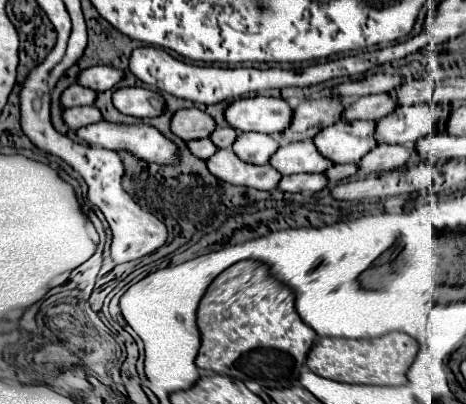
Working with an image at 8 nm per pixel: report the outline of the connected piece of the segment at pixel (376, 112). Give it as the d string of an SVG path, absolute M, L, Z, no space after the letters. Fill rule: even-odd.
M367 95L367 97L359 97L355 101L351 101L345 109L345 119L371 119L371 121L379 121L387 115L391 115L391 111L395 111L395 97L391 95Z

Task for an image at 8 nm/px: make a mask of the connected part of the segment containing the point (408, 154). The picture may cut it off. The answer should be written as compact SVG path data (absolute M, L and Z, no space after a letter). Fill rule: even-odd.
M377 145L359 161L359 167L363 173L393 171L407 165L413 159L413 155L415 149L409 145Z

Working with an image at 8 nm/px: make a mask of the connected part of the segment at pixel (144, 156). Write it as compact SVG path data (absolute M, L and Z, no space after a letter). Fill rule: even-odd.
M101 121L101 123L93 123L87 127L77 129L77 135L87 141L89 145L97 145L103 149L111 149L111 151L127 151L133 157L141 159L141 161L151 161L155 165L177 165L179 163L179 147L165 137L159 129L145 125L145 123L135 123L135 125L121 125L121 123L109 123L109 121Z

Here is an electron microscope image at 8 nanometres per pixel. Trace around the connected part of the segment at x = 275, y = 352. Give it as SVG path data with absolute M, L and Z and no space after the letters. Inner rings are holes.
M261 261L235 263L209 285L197 309L197 327L201 331L201 349L195 361L199 369L229 375L243 383L257 381L263 387L299 385L299 371L317 339L317 333L305 325L295 311L295 293L285 283L277 281Z

